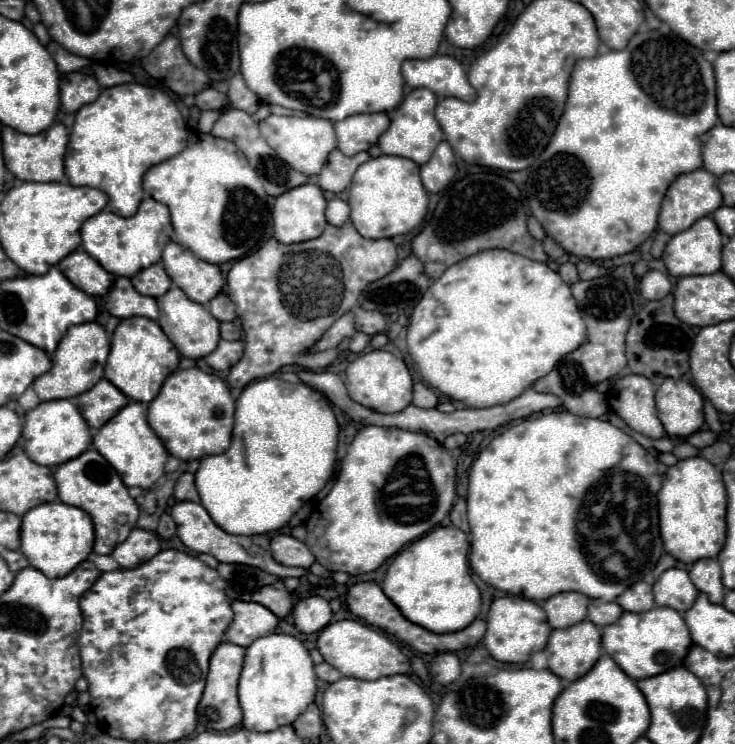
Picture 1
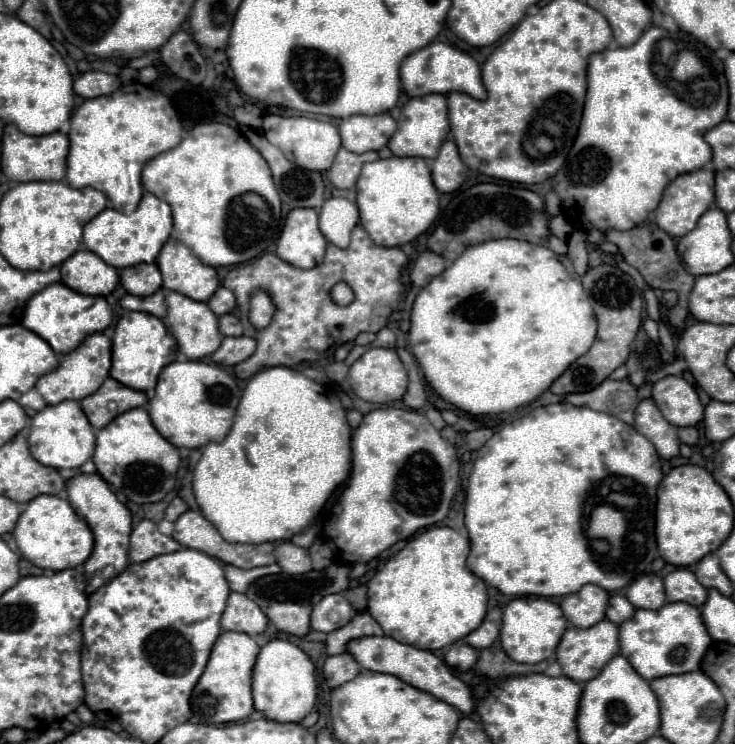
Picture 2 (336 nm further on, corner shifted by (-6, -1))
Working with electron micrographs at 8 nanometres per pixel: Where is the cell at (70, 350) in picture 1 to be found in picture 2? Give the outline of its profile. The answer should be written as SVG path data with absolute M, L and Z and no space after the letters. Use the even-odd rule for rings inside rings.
M94 333L94 335L86 337L78 349L74 349L68 355L64 355L62 363L58 365L58 369L54 369L54 371L50 371L50 373L46 373L46 375L42 375L38 379L36 391L44 397L44 401L48 405L58 405L60 401L66 401L66 399L80 401L82 397L88 397L108 377L110 351L112 351L112 341L104 333Z

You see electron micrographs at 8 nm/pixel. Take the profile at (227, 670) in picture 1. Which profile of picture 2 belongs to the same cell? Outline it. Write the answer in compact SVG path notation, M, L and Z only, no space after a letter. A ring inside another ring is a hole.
M226 631L220 633L220 637L212 647L206 669L200 675L190 697L192 721L206 723L206 725L224 725L224 723L242 721L252 715L254 711L252 669L258 651L260 647L252 637L246 637L246 633L226 633Z

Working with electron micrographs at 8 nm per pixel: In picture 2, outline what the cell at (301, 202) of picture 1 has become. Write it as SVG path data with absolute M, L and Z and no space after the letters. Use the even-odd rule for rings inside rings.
M292 209L280 233L276 255L294 267L312 269L322 263L326 245L318 229L318 213L314 209Z

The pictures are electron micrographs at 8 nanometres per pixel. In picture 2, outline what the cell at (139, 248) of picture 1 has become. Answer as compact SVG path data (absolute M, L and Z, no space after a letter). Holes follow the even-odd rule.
M146 193L132 215L118 213L116 209L104 209L92 221L88 221L84 225L84 247L90 249L92 253L98 253L98 257L102 257L108 265L124 269L138 263L154 263L158 251L170 237L170 231L172 231L170 205L158 199L156 195Z

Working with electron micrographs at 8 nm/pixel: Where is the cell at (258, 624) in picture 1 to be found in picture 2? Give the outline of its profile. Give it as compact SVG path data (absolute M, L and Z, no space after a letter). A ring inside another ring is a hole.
M230 593L220 625L224 631L242 631L254 637L266 629L268 619L262 609L244 593Z

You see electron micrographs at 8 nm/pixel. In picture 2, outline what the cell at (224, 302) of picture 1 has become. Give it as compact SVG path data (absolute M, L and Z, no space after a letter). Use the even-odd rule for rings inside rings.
M218 287L216 293L208 299L208 307L216 313L216 315L224 315L224 313L230 313L234 307L236 307L236 299L234 299L234 293L226 287Z

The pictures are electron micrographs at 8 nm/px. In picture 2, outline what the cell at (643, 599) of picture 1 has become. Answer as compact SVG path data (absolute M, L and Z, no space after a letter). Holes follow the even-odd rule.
M642 575L642 577L638 577L636 581L630 583L626 597L634 607L660 609L666 603L662 577L658 577L658 575Z

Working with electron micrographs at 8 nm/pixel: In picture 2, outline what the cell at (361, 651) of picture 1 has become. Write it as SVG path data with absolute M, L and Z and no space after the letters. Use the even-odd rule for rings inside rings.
M362 637L362 639L348 643L348 653L352 653L356 657L356 661L362 665L362 669L402 677L402 681L438 697L440 701L446 701L448 705L454 705L458 711L462 711L466 715L474 711L474 697L472 697L472 691L468 689L468 685L464 681L460 681L450 671L450 667L442 659L438 659L432 651L422 651L412 645L398 643L392 637Z

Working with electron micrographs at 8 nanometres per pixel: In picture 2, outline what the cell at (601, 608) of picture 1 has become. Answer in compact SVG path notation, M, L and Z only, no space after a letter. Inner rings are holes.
M612 595L608 609L606 609L606 619L620 625L622 621L630 619L634 615L634 607L630 605L630 601L626 601L626 597L622 595Z

